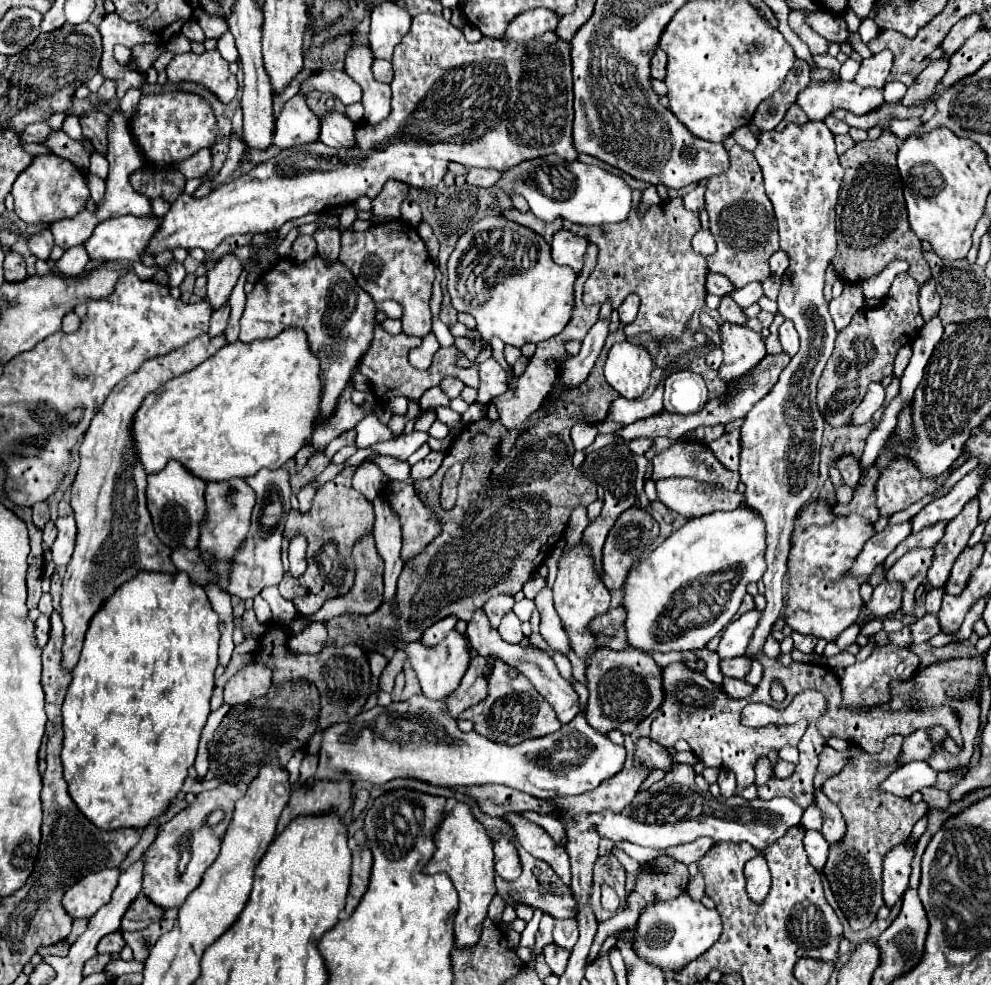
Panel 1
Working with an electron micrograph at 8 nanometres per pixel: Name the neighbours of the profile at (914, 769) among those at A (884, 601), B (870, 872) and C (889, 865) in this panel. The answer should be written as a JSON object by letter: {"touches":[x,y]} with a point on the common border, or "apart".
{"A":"apart","B":{"touches":[888,791]},"C":"apart"}

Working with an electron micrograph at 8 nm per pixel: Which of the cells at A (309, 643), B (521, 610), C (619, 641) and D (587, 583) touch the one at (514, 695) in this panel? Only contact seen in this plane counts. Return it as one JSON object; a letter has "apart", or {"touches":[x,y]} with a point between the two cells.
{"A":"apart","B":"apart","C":"apart","D":"apart"}

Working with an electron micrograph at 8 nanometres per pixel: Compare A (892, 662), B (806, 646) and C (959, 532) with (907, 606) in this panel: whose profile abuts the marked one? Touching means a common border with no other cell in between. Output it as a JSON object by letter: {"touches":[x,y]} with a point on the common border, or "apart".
{"A":"apart","B":"apart","C":{"touches":[930,563]}}

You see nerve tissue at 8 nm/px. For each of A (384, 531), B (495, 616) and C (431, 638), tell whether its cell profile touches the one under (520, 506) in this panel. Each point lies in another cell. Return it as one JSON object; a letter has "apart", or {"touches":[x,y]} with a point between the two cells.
{"A":{"touches":[397,586]},"B":{"touches":[496,595]},"C":{"touches":[438,621]}}

